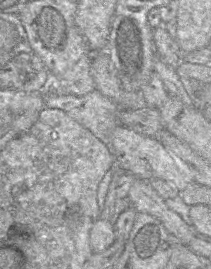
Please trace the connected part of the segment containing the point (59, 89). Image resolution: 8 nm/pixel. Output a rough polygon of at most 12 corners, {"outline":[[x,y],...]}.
{"outline":[[93,56],[81,58],[64,74],[51,74],[57,94],[85,95],[96,89]]}

